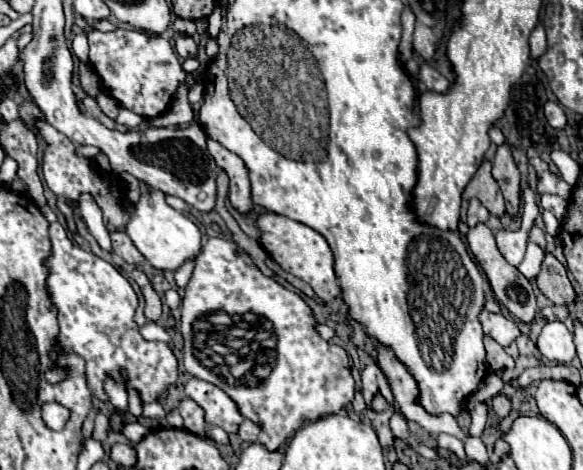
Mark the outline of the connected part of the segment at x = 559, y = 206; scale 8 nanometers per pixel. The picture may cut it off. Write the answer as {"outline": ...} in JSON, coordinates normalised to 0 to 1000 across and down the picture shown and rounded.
{"outline":[[[930,415],[926,421],[926,438],[949,453],[955,466],[959,466],[959,474],[962,470],[969,470],[969,449],[973,449],[973,428],[969,423],[962,423],[962,419],[952,419],[952,415]]]}

